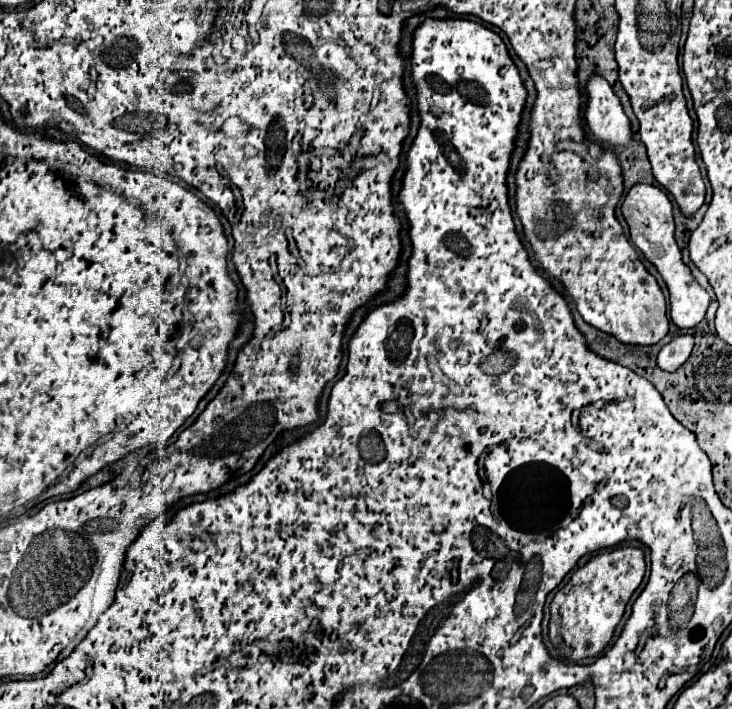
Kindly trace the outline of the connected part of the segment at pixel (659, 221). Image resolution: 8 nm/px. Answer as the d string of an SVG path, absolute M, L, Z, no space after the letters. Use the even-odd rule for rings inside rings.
M634 185L622 203L622 215L628 223L632 243L646 255L646 259L658 269L662 275L668 293L670 293L670 317L676 327L688 329L696 327L710 305L710 295L696 283L690 269L684 265L680 249L674 239L674 217L672 217L672 203L668 201L666 193L654 185Z

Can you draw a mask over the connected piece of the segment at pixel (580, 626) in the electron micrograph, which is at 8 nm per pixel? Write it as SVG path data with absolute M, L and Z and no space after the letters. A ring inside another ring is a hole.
M622 547L612 553L594 555L584 567L572 573L570 581L554 595L550 603L550 639L556 651L568 661L582 661L596 657L612 639L620 623L626 603L644 579L646 561L638 547Z

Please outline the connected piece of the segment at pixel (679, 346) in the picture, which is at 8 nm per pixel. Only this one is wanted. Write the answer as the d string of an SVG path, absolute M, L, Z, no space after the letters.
M678 335L678 337L674 337L658 353L658 359L656 359L658 367L662 371L676 371L682 363L686 363L686 359L690 357L692 347L694 347L694 337L692 335Z

